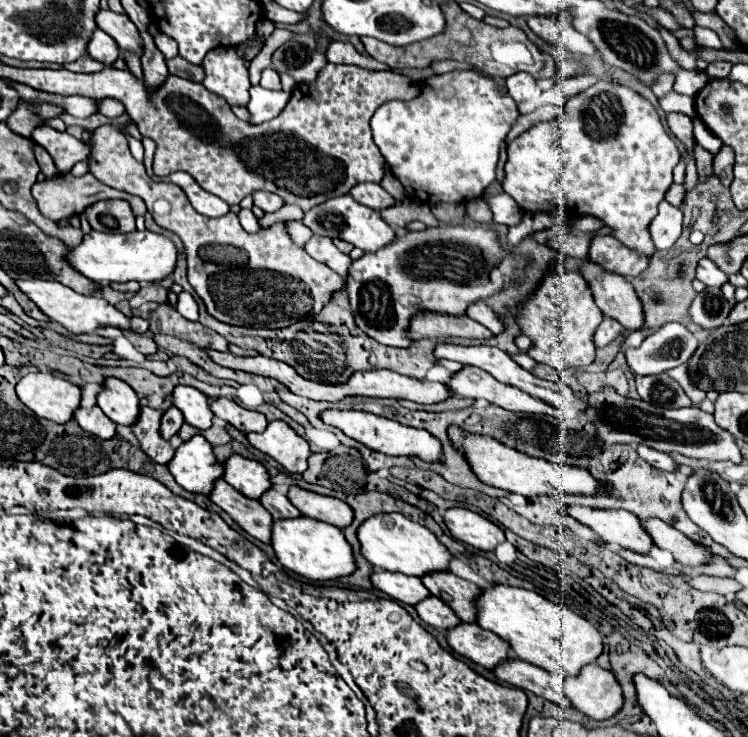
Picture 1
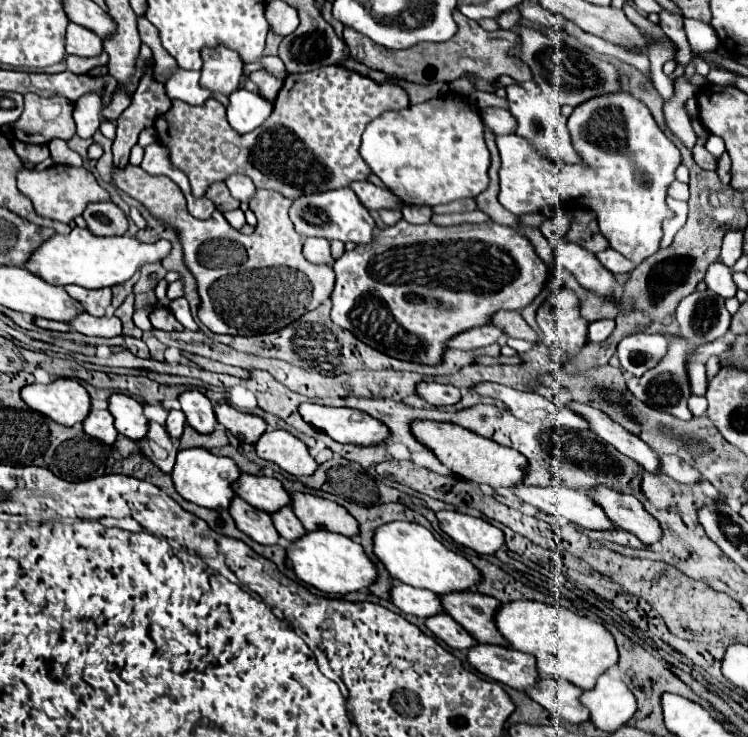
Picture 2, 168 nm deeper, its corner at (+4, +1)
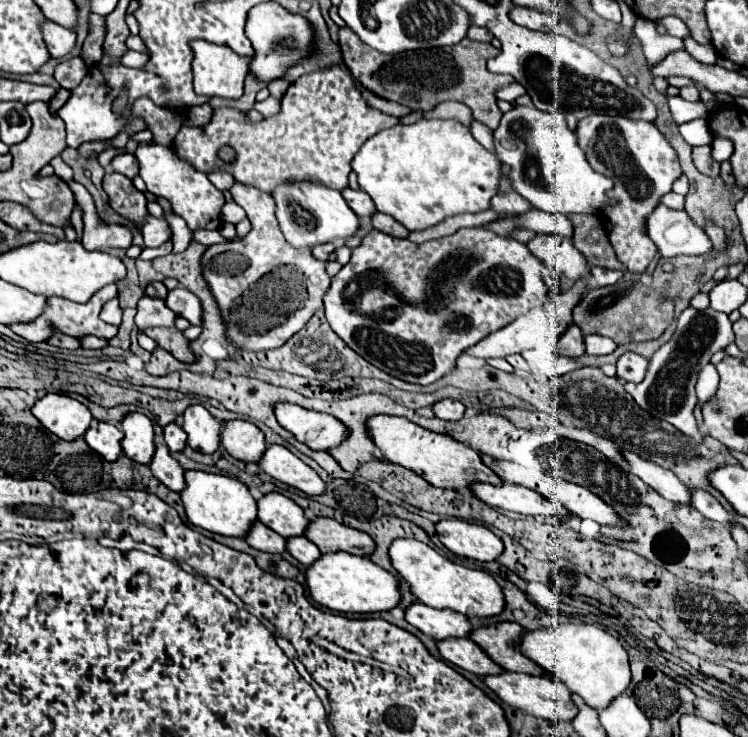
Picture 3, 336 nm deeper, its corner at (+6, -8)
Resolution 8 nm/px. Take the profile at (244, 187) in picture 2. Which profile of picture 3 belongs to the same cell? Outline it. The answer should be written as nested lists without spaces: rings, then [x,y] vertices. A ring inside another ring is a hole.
[[[214,171],[208,175],[212,179],[212,183],[220,189],[220,191],[230,191],[236,183],[236,179],[232,175],[226,175],[226,173],[220,173],[220,171]]]

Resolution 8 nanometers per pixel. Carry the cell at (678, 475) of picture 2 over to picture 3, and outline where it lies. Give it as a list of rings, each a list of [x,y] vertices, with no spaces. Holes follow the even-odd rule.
[[[690,489],[690,503],[692,503],[692,507],[696,507],[704,517],[708,517],[708,519],[714,519],[714,521],[718,521],[718,523],[724,523],[726,527],[730,525],[730,517],[728,517],[728,513],[724,511],[724,507],[708,493],[708,491],[704,491],[704,489]]]

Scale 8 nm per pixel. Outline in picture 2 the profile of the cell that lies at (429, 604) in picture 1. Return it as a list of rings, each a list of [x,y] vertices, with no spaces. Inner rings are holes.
[[[438,614],[434,618],[428,618],[426,626],[436,638],[446,642],[454,650],[468,650],[476,646],[476,640],[448,614]]]

